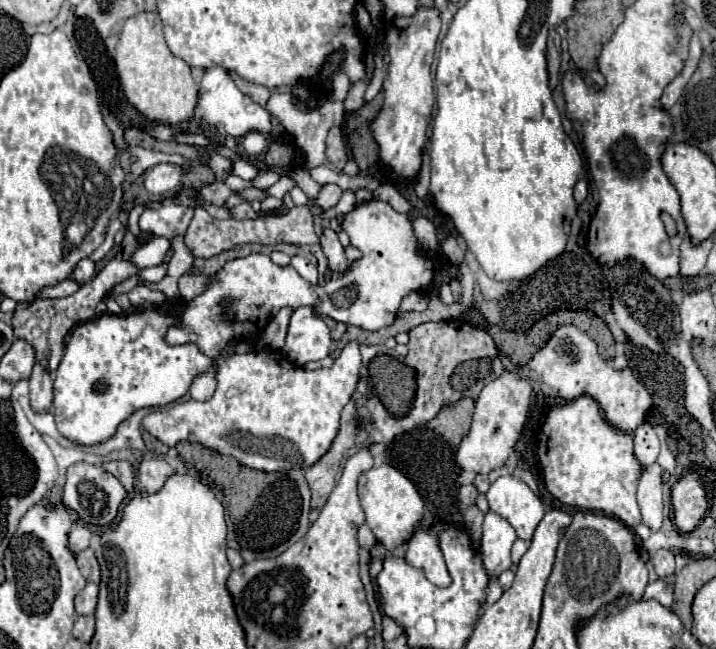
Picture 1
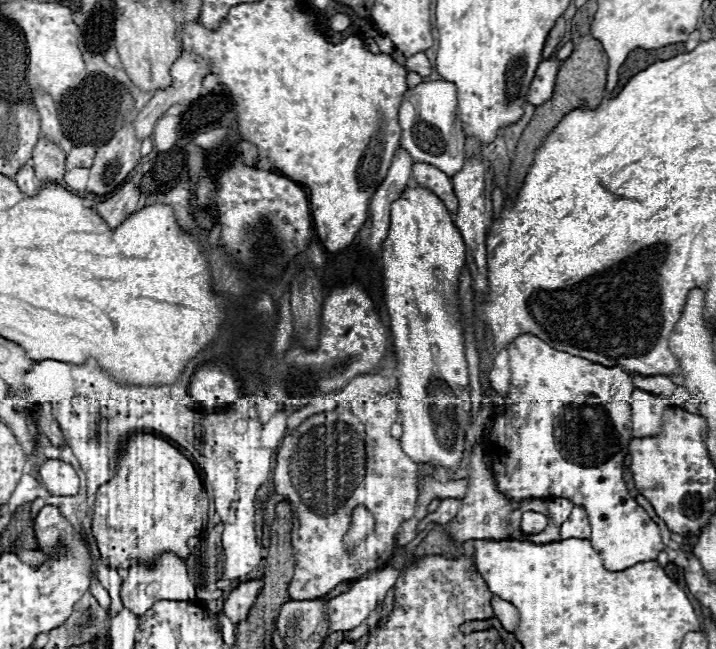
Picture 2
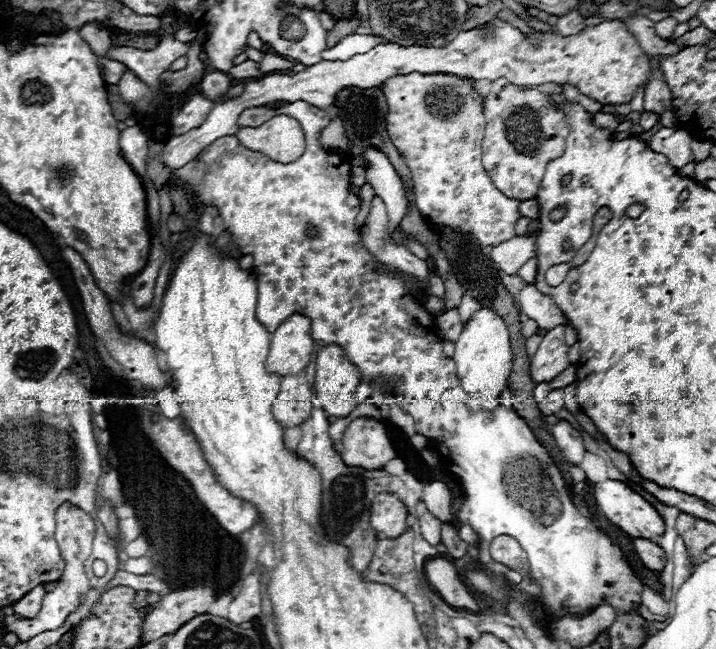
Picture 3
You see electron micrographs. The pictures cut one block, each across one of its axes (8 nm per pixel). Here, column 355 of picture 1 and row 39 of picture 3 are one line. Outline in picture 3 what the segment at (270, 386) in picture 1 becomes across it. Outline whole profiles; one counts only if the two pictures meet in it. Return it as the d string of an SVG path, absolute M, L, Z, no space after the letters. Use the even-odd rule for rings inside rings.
M350 34L342 38L334 48L326 48L322 52L322 58L329 61L346 61L353 55L368 52L372 44L390 44L390 40L376 34Z

